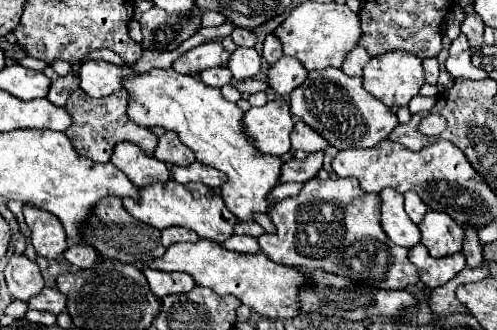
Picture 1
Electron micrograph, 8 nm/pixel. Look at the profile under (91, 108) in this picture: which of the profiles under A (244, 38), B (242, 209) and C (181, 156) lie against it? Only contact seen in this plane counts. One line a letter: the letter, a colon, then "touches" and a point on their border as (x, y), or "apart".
A: apart
B: touches (132, 120)
C: touches (155, 147)

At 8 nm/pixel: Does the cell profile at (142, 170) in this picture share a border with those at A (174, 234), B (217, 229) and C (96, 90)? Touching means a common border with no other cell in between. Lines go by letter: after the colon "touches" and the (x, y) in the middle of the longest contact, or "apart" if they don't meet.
A: apart
B: touches (154, 183)
C: apart

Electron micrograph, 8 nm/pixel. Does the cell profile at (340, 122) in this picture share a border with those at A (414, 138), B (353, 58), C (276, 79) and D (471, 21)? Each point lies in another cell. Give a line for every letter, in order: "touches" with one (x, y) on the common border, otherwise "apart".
A: touches (392, 131)
B: touches (348, 74)
C: touches (300, 84)
D: apart

